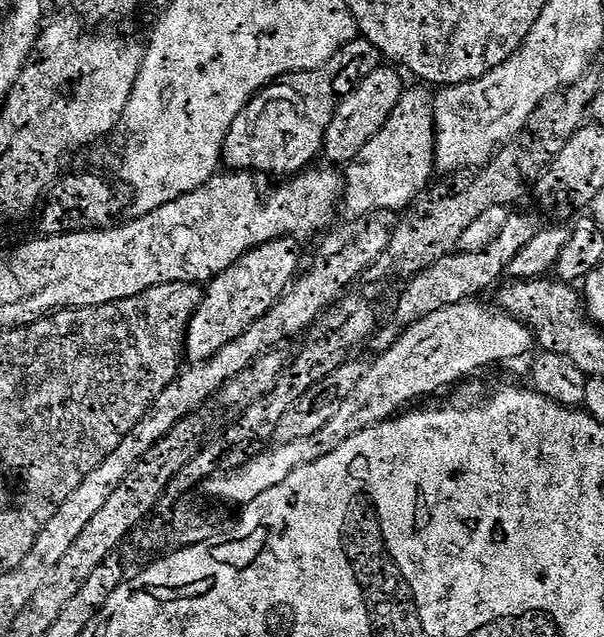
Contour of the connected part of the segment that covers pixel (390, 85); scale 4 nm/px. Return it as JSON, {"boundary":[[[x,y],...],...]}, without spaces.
{"boundary":[[[384,64],[374,72],[365,75],[356,90],[347,95],[336,107],[335,116],[331,118],[330,128],[324,137],[323,155],[325,159],[336,166],[349,164],[359,154],[360,150],[382,130],[394,112],[406,89],[401,71]]]}

